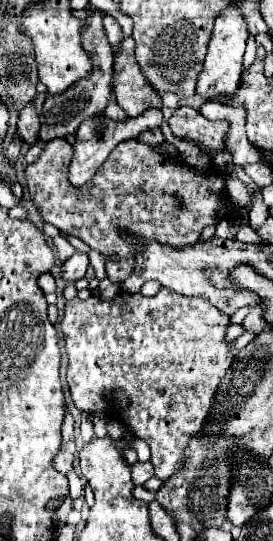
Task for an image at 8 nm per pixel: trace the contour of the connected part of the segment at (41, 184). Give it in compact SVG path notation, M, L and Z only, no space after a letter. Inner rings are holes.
M65 139L45 143L41 157L27 167L31 201L41 211L43 221L79 237L91 249L99 251L105 257L105 269L111 281L125 281L129 277L131 261L135 259L135 237L143 237L143 241L155 237L155 241L183 247L195 243L203 227L219 223L215 213L225 189L215 189L213 179L223 179L225 173L215 167L211 173L197 171L181 159L167 159L155 153L153 147L141 141L123 141L111 151L95 177L75 189L67 185L69 161L71 145ZM175 195L183 199L183 207L179 207ZM121 229L127 229L131 237L123 237Z

